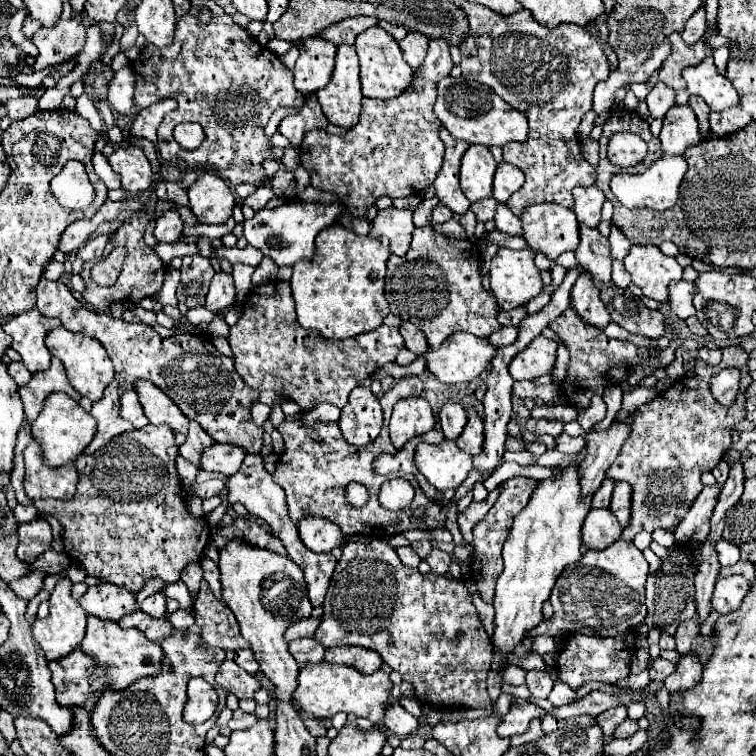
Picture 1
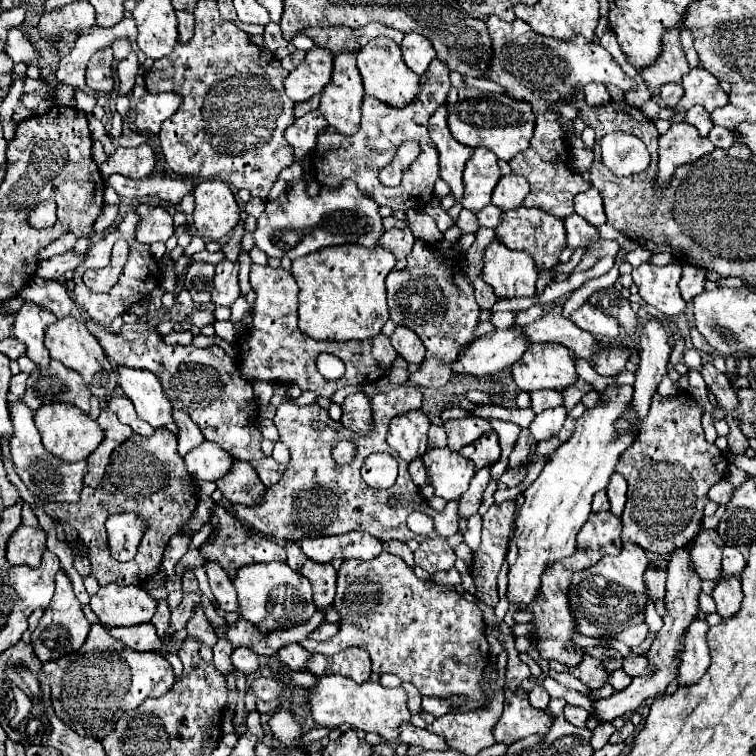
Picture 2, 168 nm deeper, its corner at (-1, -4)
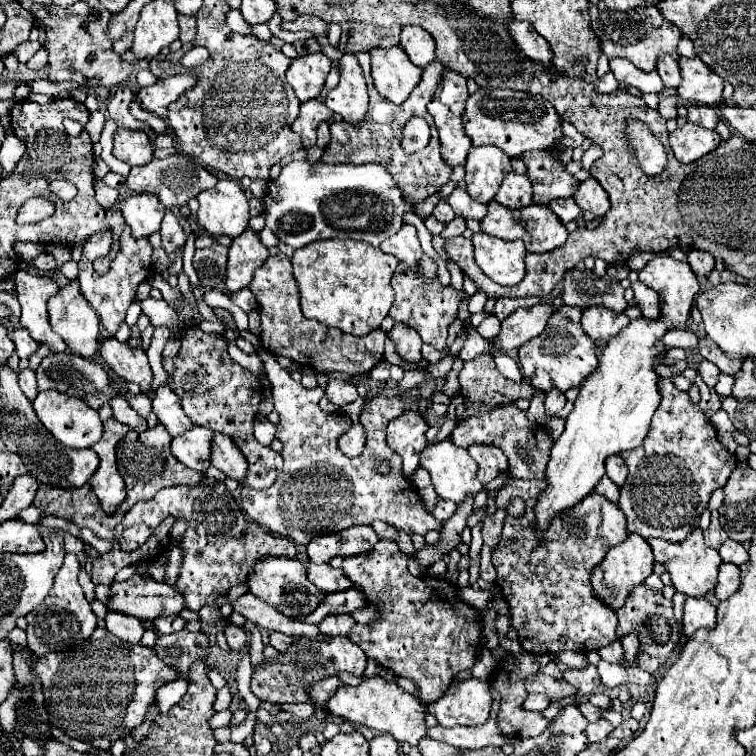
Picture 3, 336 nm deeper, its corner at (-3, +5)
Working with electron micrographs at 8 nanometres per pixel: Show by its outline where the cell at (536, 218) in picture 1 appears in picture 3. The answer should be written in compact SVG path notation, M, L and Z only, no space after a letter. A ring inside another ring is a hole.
M490 200L486 216L480 220L480 228L482 228L482 232L502 238L502 240L518 240L520 238L526 244L526 252L538 252L538 254L560 248L568 238L564 224L560 220L556 220L554 212L548 212L548 206L542 206L542 204L540 206L532 204L524 210L510 210L510 208L504 208L502 204L498 204L496 200Z

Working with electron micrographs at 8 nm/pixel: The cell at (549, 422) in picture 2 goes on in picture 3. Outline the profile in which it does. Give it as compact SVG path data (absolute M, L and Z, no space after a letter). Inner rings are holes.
M552 388L550 392L546 392L546 400L544 400L544 408L548 416L554 416L558 410L562 410L566 404L566 398L562 392L556 392L556 388Z

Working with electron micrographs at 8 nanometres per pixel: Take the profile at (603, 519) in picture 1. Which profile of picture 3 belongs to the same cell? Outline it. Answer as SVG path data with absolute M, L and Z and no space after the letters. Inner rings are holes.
M514 480L496 496L496 508L508 506L508 500L512 496L520 496L526 502L526 516L522 518L506 516L502 526L502 536L498 540L498 546L492 552L492 562L496 568L496 586L504 594L504 600L512 614L512 628L516 628L518 642L526 652L538 656L538 654L552 654L562 650L576 650L576 652L598 650L604 644L610 644L612 640L616 640L618 618L612 608L596 600L594 588L590 584L590 574L604 560L604 556L612 546L628 538L624 512L620 512L614 502L606 500L598 492L590 492L578 504L574 504L572 508L566 508L562 514L552 518L550 526L544 532L538 532L534 526L536 524L534 506L538 502L540 492L544 492L546 486L548 486L546 480Z

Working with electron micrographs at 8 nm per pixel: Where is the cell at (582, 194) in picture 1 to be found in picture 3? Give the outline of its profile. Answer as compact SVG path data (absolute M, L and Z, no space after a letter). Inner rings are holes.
M588 176L584 182L580 182L580 186L572 198L582 208L582 212L592 212L594 216L604 216L610 210L608 194L598 184L598 180L592 176Z

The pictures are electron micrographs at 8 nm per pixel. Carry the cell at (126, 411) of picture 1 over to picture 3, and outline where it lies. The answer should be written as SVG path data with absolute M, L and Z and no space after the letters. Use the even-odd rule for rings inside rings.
M124 396L112 400L110 408L114 410L114 420L118 420L120 424L126 424L130 430L134 430L134 432L144 432L144 430L148 428L148 426L146 426L146 420L144 420L136 410L132 410L132 408L128 406L128 402L126 402Z

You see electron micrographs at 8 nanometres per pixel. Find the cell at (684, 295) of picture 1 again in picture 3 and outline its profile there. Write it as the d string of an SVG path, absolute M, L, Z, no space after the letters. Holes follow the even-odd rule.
M692 250L688 254L688 264L692 266L692 272L696 272L698 276L706 276L708 272L714 270L714 256L710 252Z

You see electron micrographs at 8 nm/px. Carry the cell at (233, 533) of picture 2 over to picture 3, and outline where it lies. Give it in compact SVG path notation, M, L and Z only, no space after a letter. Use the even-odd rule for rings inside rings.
M202 476L200 486L196 488L164 488L152 500L136 504L122 518L116 528L116 540L122 550L132 552L147 541L154 530L154 522L162 522L164 516L184 518L188 522L188 528L178 542L182 548L182 566L176 578L176 586L180 586L180 592L184 590L188 608L198 612L204 604L212 604L214 600L226 596L232 586L246 584L258 560L268 556L296 556L296 546L290 540L286 540L284 536L272 536L270 532L264 532L260 524L240 518L238 506L228 504L228 498L232 498L232 494L228 494L224 482L208 476Z

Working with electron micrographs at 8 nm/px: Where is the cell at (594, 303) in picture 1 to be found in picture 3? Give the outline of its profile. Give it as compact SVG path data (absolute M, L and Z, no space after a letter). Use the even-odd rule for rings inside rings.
M586 308L582 312L582 328L592 340L608 340L618 334L630 320L624 314L608 312L608 308Z

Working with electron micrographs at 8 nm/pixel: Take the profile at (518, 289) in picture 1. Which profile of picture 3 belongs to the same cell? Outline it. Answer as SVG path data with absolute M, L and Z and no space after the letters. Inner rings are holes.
M484 232L472 236L474 260L500 286L514 286L524 278L524 242L506 242Z

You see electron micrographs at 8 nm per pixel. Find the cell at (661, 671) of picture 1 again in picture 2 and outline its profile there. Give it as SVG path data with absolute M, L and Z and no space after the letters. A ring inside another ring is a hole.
M646 655L626 657L622 669L624 669L628 675L632 675L632 677L644 677L644 675L650 675L650 673L652 673L652 665L650 665L650 661L648 661Z

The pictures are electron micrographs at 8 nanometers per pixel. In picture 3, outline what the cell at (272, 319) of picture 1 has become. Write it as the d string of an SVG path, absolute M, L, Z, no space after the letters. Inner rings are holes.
M282 252L270 256L254 272L250 290L260 304L260 318L262 318L260 338L262 346L268 348L268 352L292 358L294 362L314 368L318 372L346 372L346 374L366 374L382 360L386 334L380 328L358 338L304 318L300 310L298 284L296 280L292 280L292 264Z

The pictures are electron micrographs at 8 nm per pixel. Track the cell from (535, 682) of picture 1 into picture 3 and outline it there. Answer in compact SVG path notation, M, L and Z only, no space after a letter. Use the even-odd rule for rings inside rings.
M530 694L524 702L526 710L534 710L534 712L542 712L544 708L548 708L548 696L540 696L540 694Z

